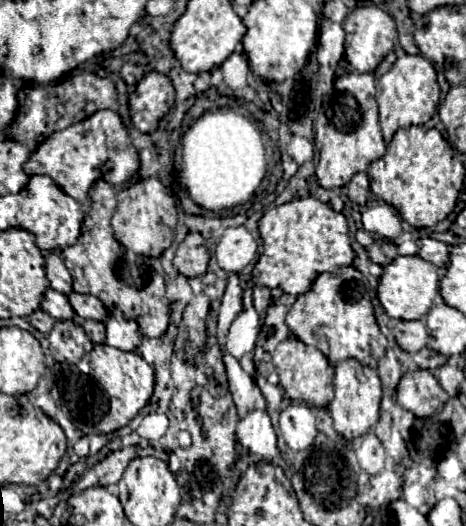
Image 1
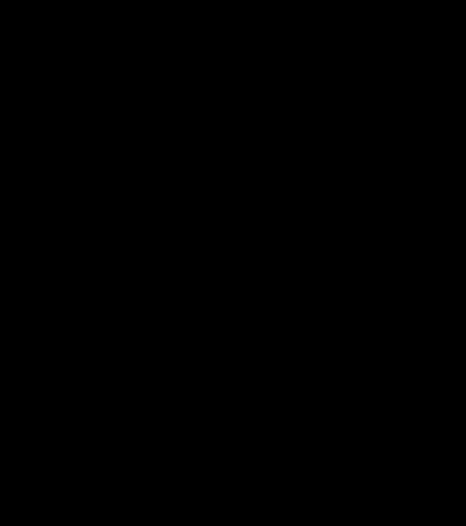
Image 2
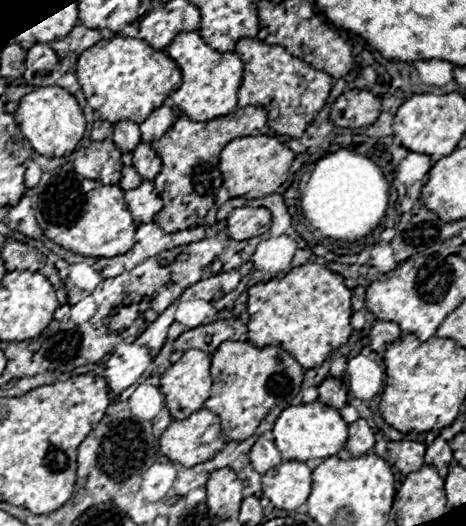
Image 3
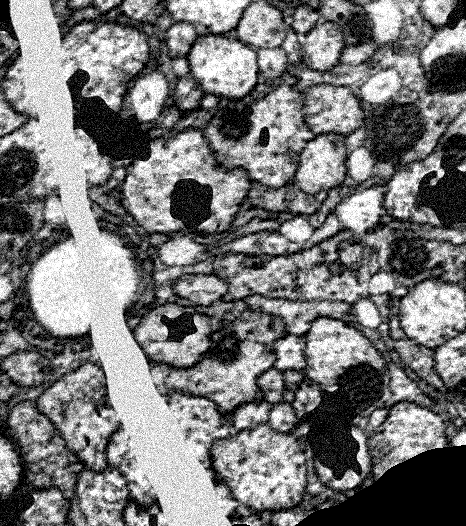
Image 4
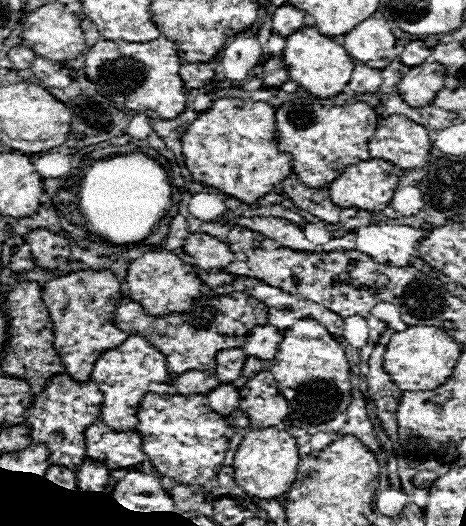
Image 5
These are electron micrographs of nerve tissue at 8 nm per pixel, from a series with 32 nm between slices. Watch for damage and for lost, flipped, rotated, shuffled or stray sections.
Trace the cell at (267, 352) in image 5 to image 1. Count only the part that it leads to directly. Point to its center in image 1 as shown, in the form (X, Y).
(125, 336)

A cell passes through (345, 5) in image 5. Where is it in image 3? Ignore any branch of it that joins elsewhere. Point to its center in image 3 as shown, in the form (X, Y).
(351, 501)

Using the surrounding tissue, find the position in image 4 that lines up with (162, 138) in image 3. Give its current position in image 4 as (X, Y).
(251, 400)

